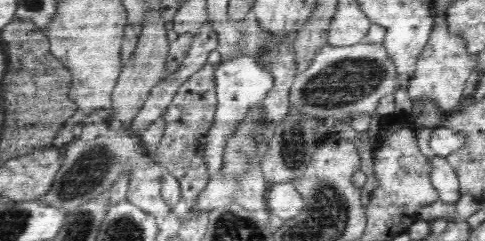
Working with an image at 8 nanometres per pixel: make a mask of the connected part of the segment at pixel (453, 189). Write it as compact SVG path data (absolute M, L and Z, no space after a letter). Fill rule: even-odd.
M435 156L430 159L430 178L435 189L439 192L440 199L448 204L455 203L462 193L458 175L449 164L446 157Z

